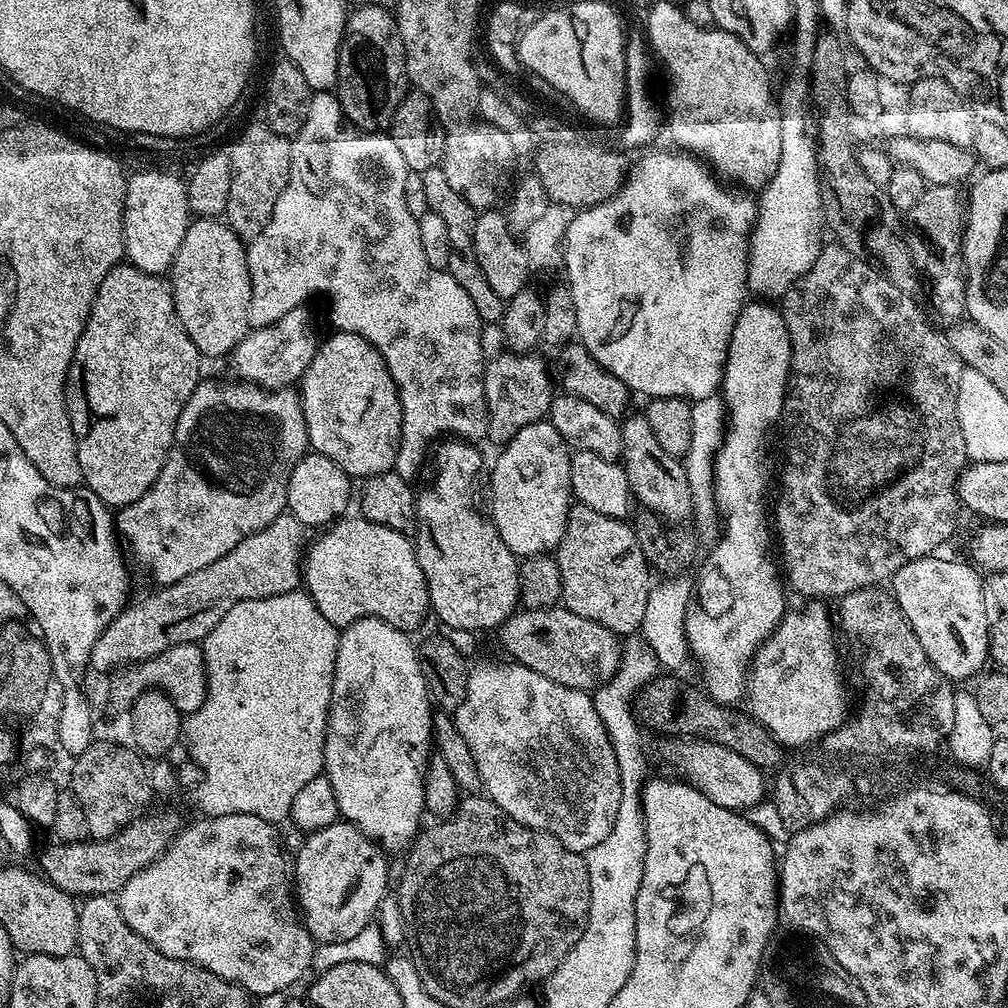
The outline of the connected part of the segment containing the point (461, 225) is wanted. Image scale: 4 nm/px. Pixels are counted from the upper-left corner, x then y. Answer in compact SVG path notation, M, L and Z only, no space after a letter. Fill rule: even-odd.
M437 166L426 170L422 174L422 183L426 193L428 211L439 214L446 222L446 230L450 233L450 246L453 253L456 253L450 258L447 272L454 278L454 282L458 282L458 286L462 286L462 290L466 290L470 302L474 302L474 310L478 310L478 318L484 324L500 324L506 302L502 298L498 298L498 294L494 294L490 282L486 282L486 274L482 274L482 266L478 266L475 256L468 254L472 250L477 209L472 208L470 202L466 202L466 198L462 198L462 194L458 194L450 187L450 181L447 180L443 167ZM460 252L465 252L465 256L460 256Z

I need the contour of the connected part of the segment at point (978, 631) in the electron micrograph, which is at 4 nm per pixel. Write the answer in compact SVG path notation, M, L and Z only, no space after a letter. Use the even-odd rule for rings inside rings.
M944 554L906 562L906 566L893 574L890 591L906 622L910 622L918 642L922 642L922 650L926 650L926 658L930 658L932 665L953 682L968 680L973 675L972 680L990 660L990 600L986 595L986 580L981 569L971 563L947 560L940 555Z

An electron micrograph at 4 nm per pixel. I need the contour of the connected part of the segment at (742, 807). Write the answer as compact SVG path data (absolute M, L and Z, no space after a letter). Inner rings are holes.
M682 740L669 743L666 756L676 768L675 772L693 788L698 789L710 802L723 809L744 812L765 799L768 785L764 782L765 773L740 754L720 743L708 741Z

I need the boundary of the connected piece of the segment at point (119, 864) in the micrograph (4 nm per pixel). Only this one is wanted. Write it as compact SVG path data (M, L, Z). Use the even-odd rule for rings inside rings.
M160 808L157 812L145 811L135 816L117 836L108 840L79 840L77 844L52 845L40 856L39 871L58 890L69 892L74 898L107 896L119 893L120 887L138 870L150 866L167 850L182 827L180 816L172 808Z

